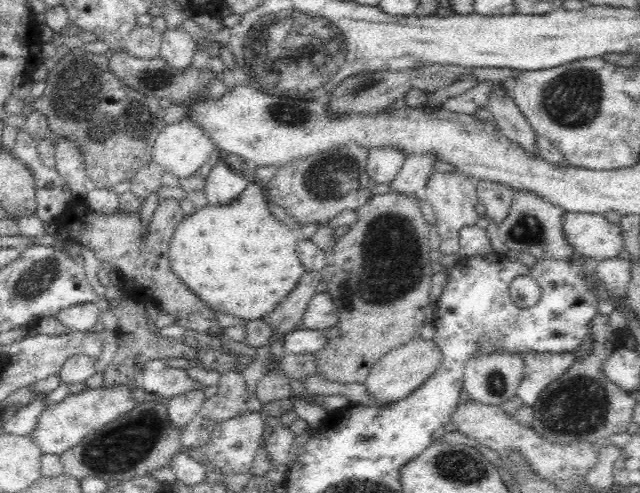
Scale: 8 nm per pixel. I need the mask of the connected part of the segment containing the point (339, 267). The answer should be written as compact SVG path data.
M388 192L385 194L375 194L372 196L364 205L356 209L356 221L350 225L347 233L338 239L338 243L334 247L325 248L325 260L324 267L320 270L322 274L322 281L325 281L326 292L332 298L332 304L336 306L336 314L338 314L338 323L329 329L324 329L323 333L328 344L324 348L321 348L318 352L313 355L317 360L317 373L327 378L332 382L346 383L364 383L375 364L385 355L388 354L392 349L400 347L409 343L414 339L414 335L419 332L422 324L430 319L430 283L432 281L433 272L431 262L432 260L428 255L432 255L432 246L429 245L429 231L430 226L424 220L422 211L418 205L416 197L400 192Z

